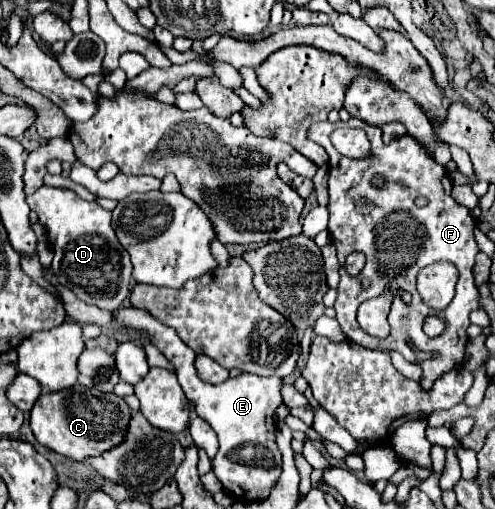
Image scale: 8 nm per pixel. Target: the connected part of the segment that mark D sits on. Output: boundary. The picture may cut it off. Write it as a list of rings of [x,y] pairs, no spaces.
[[[41,186],[35,194],[27,196],[27,204],[37,212],[39,222],[47,228],[47,236],[55,252],[51,268],[59,282],[87,304],[95,304],[111,312],[121,308],[123,300],[129,296],[131,262],[111,228],[111,212],[103,210],[97,202],[81,200],[67,188],[51,186]]]

